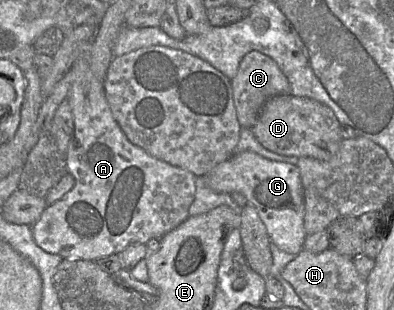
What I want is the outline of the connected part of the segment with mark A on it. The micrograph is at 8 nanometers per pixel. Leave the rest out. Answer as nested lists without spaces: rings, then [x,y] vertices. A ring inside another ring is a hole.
[[[83,51],[73,63],[71,67],[71,81],[72,84],[67,99],[73,114],[74,133],[66,153],[66,163],[67,171],[74,177],[75,184],[72,189],[68,191],[60,200],[48,205],[45,208],[39,220],[32,225],[32,234],[35,243],[48,253],[60,255],[63,259],[96,261],[99,258],[106,257],[111,254],[119,254],[130,244],[146,244],[151,238],[163,237],[165,234],[183,223],[189,217],[188,210],[195,198],[195,180],[197,176],[183,168],[173,166],[167,162],[150,156],[143,149],[132,144],[128,140],[121,127],[113,117],[106,98],[104,82],[99,80],[90,68],[89,51]]]

